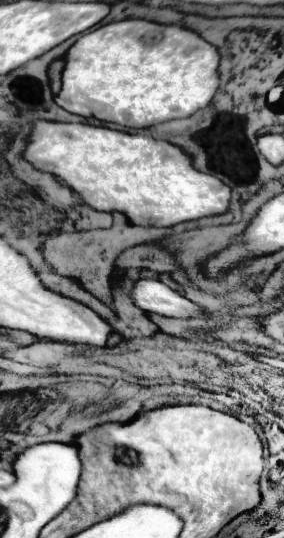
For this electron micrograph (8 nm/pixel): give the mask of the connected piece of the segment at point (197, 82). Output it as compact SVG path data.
M116 21L100 25L84 33L66 53L66 65L62 71L62 89L54 95L56 105L68 113L94 117L106 123L118 123L132 129L146 129L170 119L190 117L204 109L218 89L218 63L220 55L216 47L206 43L194 31L178 25L162 25L152 21Z

